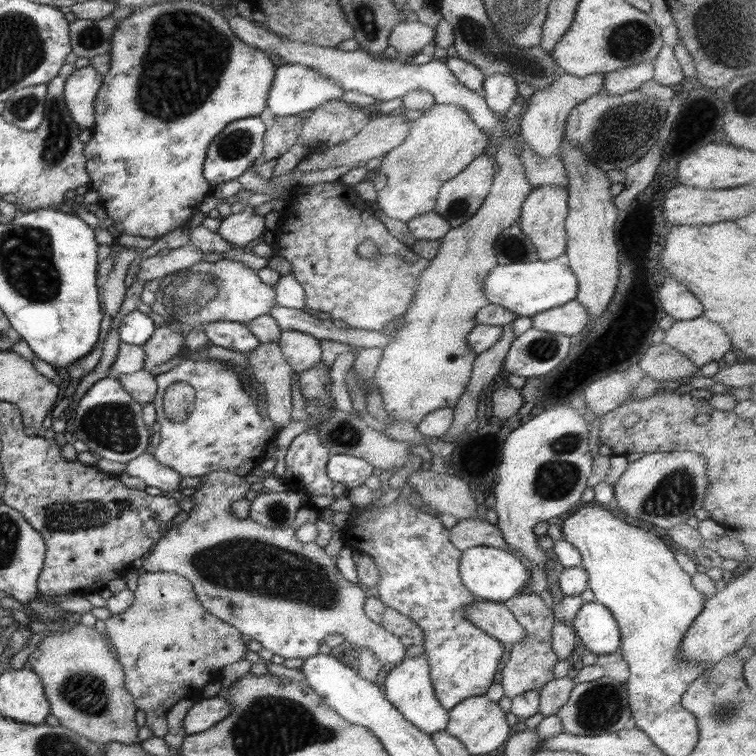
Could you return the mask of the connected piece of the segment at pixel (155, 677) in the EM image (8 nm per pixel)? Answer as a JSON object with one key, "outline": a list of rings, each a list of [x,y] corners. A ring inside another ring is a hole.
{"outline":[[[145,572],[141,577],[138,577],[135,590],[132,593],[134,599],[131,606],[129,606],[127,610],[121,612],[121,614],[112,614],[103,621],[103,624],[105,625],[106,636],[114,648],[118,662],[123,666],[123,672],[125,674],[125,690],[129,692],[136,708],[143,710],[145,713],[144,724],[151,729],[152,736],[162,737],[166,732],[166,714],[169,712],[169,709],[178,701],[188,699],[191,690],[199,690],[199,688],[203,688],[208,682],[217,680],[221,668],[227,666],[227,664],[239,662],[248,649],[247,645],[241,640],[242,634],[239,631],[235,630],[230,624],[221,621],[221,619],[216,619],[212,614],[205,611],[201,606],[201,603],[197,600],[191,584],[189,584],[189,581],[182,576],[175,573]]]}

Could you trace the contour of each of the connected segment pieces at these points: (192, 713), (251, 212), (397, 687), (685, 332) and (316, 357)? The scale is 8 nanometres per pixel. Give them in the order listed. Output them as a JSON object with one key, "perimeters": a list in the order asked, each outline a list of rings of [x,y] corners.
{"perimeters":[[[[212,697],[195,702],[181,720],[181,727],[186,735],[197,734],[211,728],[231,712],[228,700]]],[[[247,206],[239,213],[231,213],[223,218],[217,229],[217,235],[229,244],[243,247],[251,240],[259,241],[266,229],[264,218],[257,216],[253,207]]],[[[425,654],[407,656],[401,662],[397,662],[386,674],[383,688],[385,689],[382,694],[385,696],[386,702],[393,705],[393,708],[397,708],[401,712],[401,716],[411,722],[417,730],[431,735],[446,728],[448,711],[439,705],[435,697]]],[[[702,315],[691,320],[676,320],[669,329],[664,331],[664,334],[662,342],[681,352],[697,368],[707,364],[707,362],[719,360],[727,350],[733,349],[732,344],[729,342],[729,337],[721,326]]],[[[295,329],[282,330],[276,343],[285,362],[296,374],[321,361],[319,341],[310,334],[297,332]]]]}

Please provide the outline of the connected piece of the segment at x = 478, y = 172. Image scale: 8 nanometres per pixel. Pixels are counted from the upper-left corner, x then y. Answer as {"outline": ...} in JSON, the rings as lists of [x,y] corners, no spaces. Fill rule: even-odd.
{"outline":[[[486,155],[474,158],[455,177],[439,187],[437,204],[433,211],[447,222],[450,228],[472,218],[491,188],[494,161]]]}

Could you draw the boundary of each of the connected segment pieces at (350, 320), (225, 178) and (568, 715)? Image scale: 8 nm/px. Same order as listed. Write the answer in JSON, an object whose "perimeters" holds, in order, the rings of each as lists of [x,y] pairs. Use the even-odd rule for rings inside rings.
{"perimeters":[[[[340,181],[303,185],[302,188],[291,186],[284,202],[285,207],[279,212],[279,224],[272,229],[273,240],[269,246],[274,256],[290,263],[293,278],[304,290],[307,308],[327,312],[331,320],[341,320],[351,328],[370,331],[378,331],[393,318],[399,320],[403,316],[415,295],[415,281],[430,261],[417,256],[405,243],[395,239],[374,217],[373,205],[357,197],[352,187]],[[363,240],[377,246],[375,257],[365,259],[357,254],[357,246]]],[[[259,117],[241,118],[225,125],[209,143],[205,162],[203,163],[203,176],[209,186],[214,187],[221,182],[229,182],[247,171],[255,160],[262,156],[265,126]]],[[[606,677],[574,685],[568,700],[555,712],[555,715],[560,720],[562,732],[573,736],[616,733],[632,723],[626,686]]]]}

